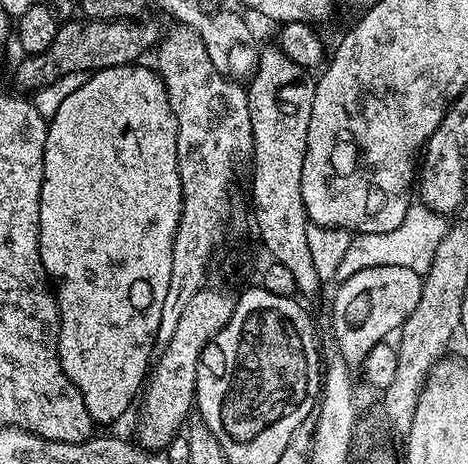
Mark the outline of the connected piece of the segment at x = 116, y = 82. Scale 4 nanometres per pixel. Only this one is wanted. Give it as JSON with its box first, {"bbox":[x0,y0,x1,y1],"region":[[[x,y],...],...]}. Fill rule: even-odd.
{"bbox":[39,65,183,423],"region":[[[124,65],[107,67],[104,71],[88,74],[87,80],[75,93],[62,102],[55,116],[47,124],[45,157],[43,158],[43,184],[41,185],[41,221],[39,222],[39,252],[43,268],[57,288],[59,301],[59,360],[63,371],[73,381],[89,409],[92,420],[115,423],[140,398],[149,374],[149,364],[157,344],[155,334],[161,325],[161,309],[165,306],[165,293],[169,293],[169,272],[173,270],[173,241],[179,218],[183,212],[181,177],[177,173],[177,121],[169,105],[165,85],[150,66]]]}

